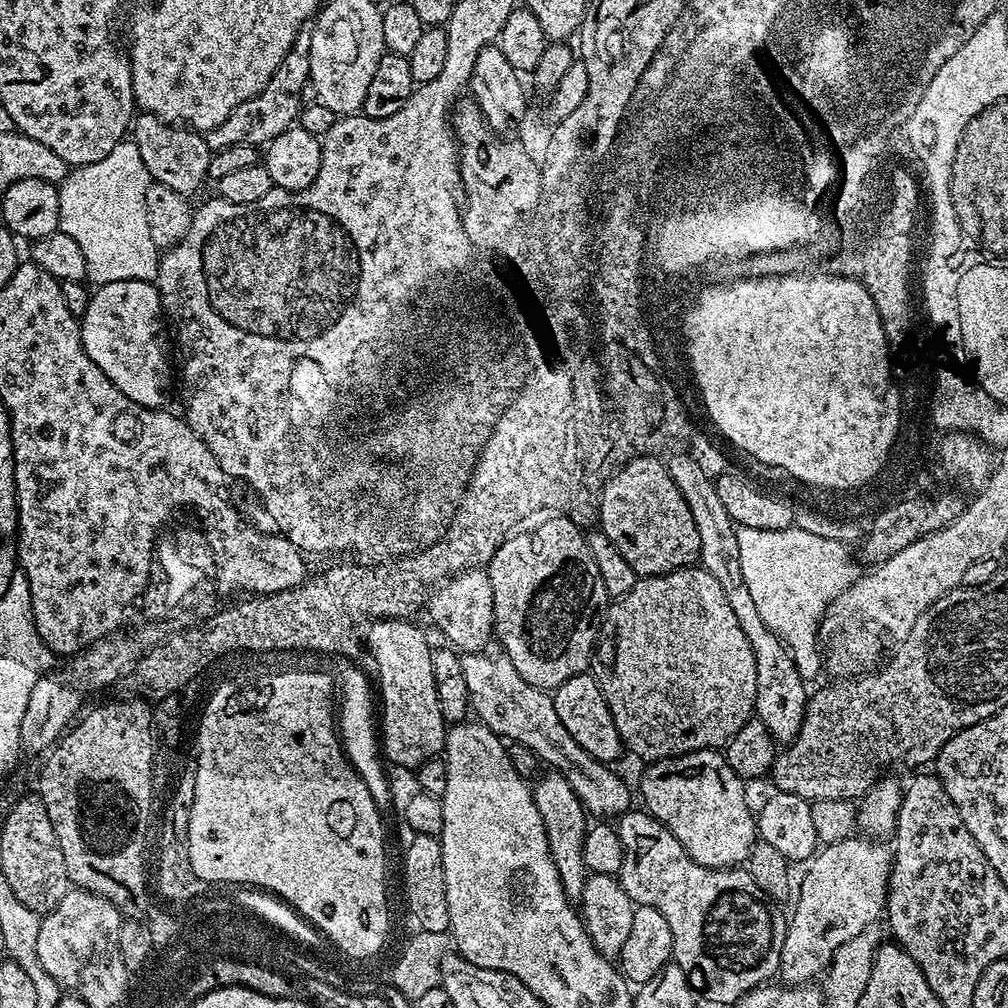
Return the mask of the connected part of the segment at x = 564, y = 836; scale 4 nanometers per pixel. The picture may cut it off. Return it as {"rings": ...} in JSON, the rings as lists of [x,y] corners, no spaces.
{"rings":[[[551,770],[545,771],[545,776],[537,782],[536,788],[531,789],[532,801],[536,803],[538,814],[542,818],[542,826],[546,832],[546,842],[548,843],[548,850],[552,855],[552,862],[560,875],[560,882],[564,887],[564,893],[572,902],[579,901],[582,886],[584,885],[584,877],[586,869],[584,867],[584,859],[582,858],[582,846],[584,845],[584,833],[586,831],[586,813],[584,807],[580,805],[580,799],[574,794],[574,790],[566,778],[562,778],[560,773]]]}

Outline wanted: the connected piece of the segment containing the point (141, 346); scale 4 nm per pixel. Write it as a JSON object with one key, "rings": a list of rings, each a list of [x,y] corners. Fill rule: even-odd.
{"rings":[[[123,280],[122,282],[99,285],[95,291],[89,295],[84,316],[79,317],[82,346],[86,350],[90,362],[94,362],[94,366],[98,366],[98,370],[102,370],[102,374],[106,374],[106,378],[110,378],[110,382],[114,382],[114,386],[118,386],[118,390],[122,390],[122,394],[126,394],[126,398],[138,402],[143,408],[163,409],[165,407],[164,395],[168,392],[168,352],[164,349],[164,328],[166,332],[164,307],[160,301],[160,292],[157,290],[155,283],[151,280]]]}

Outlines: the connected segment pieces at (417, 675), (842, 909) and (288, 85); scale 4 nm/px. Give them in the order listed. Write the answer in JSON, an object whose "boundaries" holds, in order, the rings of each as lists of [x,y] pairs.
{"boundaries":[[[[408,618],[373,620],[367,625],[368,652],[376,663],[378,700],[384,703],[382,752],[389,765],[415,770],[444,751],[446,721],[438,706],[432,670],[433,645]]],[[[853,834],[847,840],[823,845],[807,861],[800,893],[794,896],[796,909],[780,940],[778,976],[785,985],[804,986],[815,981],[812,979],[827,969],[837,946],[885,915],[892,852],[884,844],[876,838]]],[[[305,30],[294,42],[292,49],[282,58],[282,66],[274,70],[270,82],[254,98],[242,102],[214,130],[206,134],[209,148],[213,152],[221,152],[230,146],[242,146],[243,144],[254,144],[257,146],[267,146],[271,140],[278,138],[287,128],[293,127],[297,123],[302,105],[302,86],[306,86],[312,79],[310,74],[310,38],[311,31]]]]}

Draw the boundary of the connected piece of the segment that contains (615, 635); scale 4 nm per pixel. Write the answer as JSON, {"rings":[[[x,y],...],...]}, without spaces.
{"rings":[[[699,566],[679,568],[661,576],[645,576],[637,579],[634,587],[625,596],[613,599],[607,605],[598,624],[590,672],[595,676],[596,685],[600,687],[606,698],[606,706],[614,718],[614,726],[620,735],[621,745],[627,751],[629,748],[634,755],[641,756],[644,762],[664,760],[667,756],[681,756],[687,752],[700,752],[703,748],[723,749],[728,740],[734,738],[734,734],[738,734],[738,730],[742,730],[742,726],[754,716],[756,707],[754,650],[750,642],[746,642],[746,634],[742,634],[742,626],[738,626],[738,614],[730,610],[730,601],[722,591],[722,586],[718,586],[718,578],[714,578],[714,574]]]}

